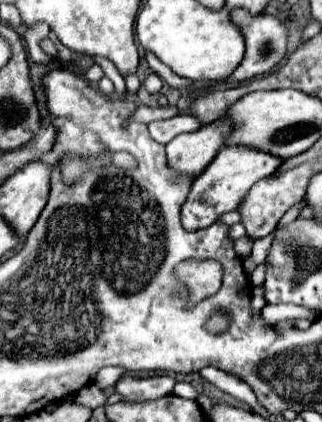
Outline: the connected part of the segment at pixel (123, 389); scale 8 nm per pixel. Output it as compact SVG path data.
M156 375L156 377L146 377L146 379L122 377L116 383L116 393L122 397L122 401L144 403L144 401L154 401L154 399L170 395L174 385L176 385L176 379L168 375Z

